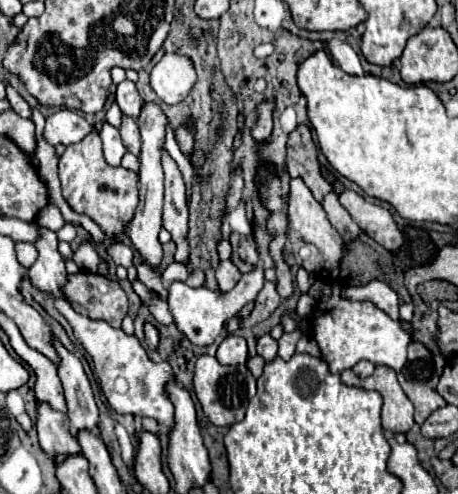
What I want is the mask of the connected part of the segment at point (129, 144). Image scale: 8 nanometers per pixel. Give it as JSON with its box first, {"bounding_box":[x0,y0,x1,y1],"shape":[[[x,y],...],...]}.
{"bounding_box":[118,115,140,155],"shape":[[[122,115],[122,125],[118,127],[120,129],[120,135],[122,135],[122,141],[126,143],[126,149],[134,155],[138,155],[140,151],[140,131],[138,131],[138,123],[136,119],[128,117],[128,115]]]}

